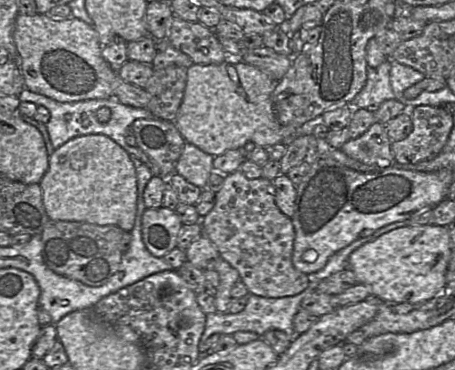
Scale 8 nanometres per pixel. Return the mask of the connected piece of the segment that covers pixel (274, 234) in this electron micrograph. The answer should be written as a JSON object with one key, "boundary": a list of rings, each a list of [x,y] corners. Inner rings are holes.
{"boundary":[[[239,170],[225,175],[220,190],[215,194],[215,205],[201,219],[201,226],[202,234],[217,248],[220,257],[238,271],[249,294],[283,298],[298,295],[310,285],[308,275],[298,271],[292,263],[295,230],[292,219],[284,215],[276,205],[272,181],[263,177],[248,179]]]}

